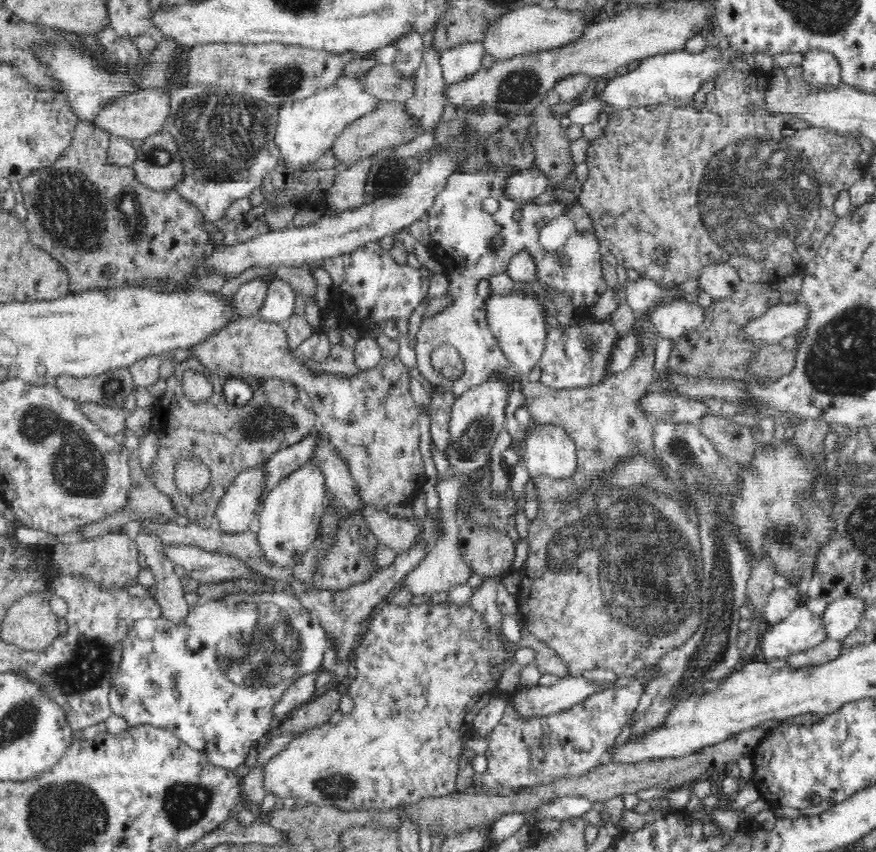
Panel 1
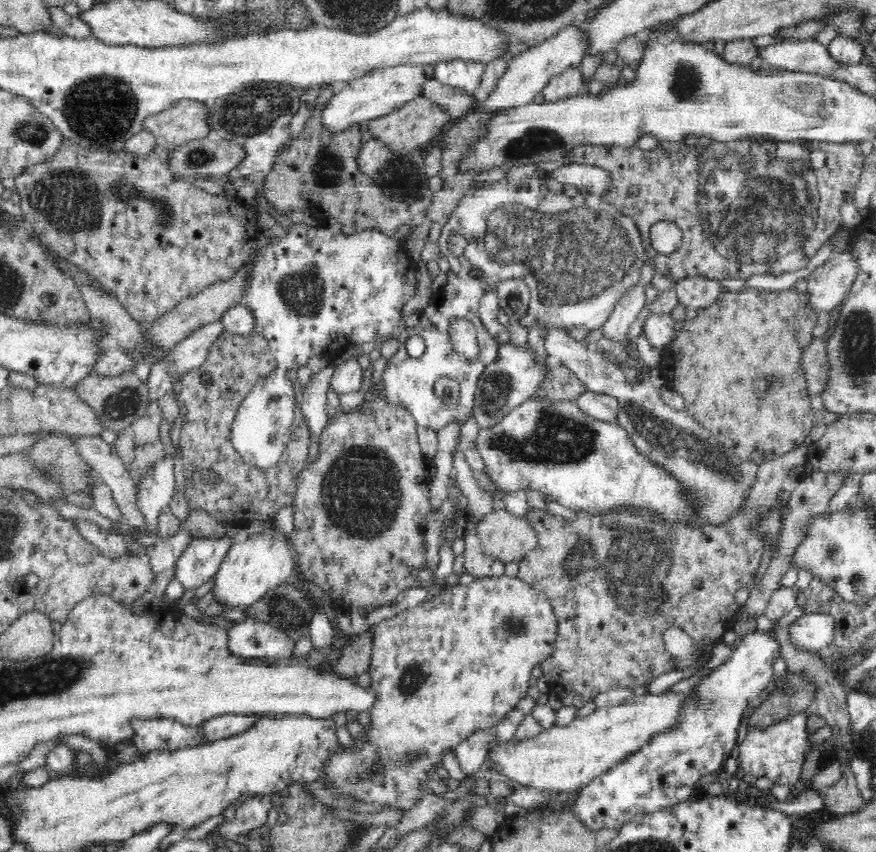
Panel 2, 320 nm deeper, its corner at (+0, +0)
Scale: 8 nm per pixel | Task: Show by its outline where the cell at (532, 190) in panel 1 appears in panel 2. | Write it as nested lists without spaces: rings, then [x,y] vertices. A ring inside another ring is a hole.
[[[571,163],[546,175],[560,184],[575,186],[580,194],[596,194],[596,198],[603,198],[610,186],[608,172],[582,164]]]

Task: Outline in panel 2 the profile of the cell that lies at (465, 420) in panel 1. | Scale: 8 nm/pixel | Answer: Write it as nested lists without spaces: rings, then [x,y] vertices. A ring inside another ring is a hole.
[[[512,342],[500,344],[498,358],[492,363],[488,363],[481,377],[479,378],[474,397],[472,418],[476,420],[476,425],[480,429],[490,429],[497,426],[502,418],[536,395],[536,387],[548,370],[548,364],[537,366],[530,354],[527,343],[524,346],[516,346]]]

